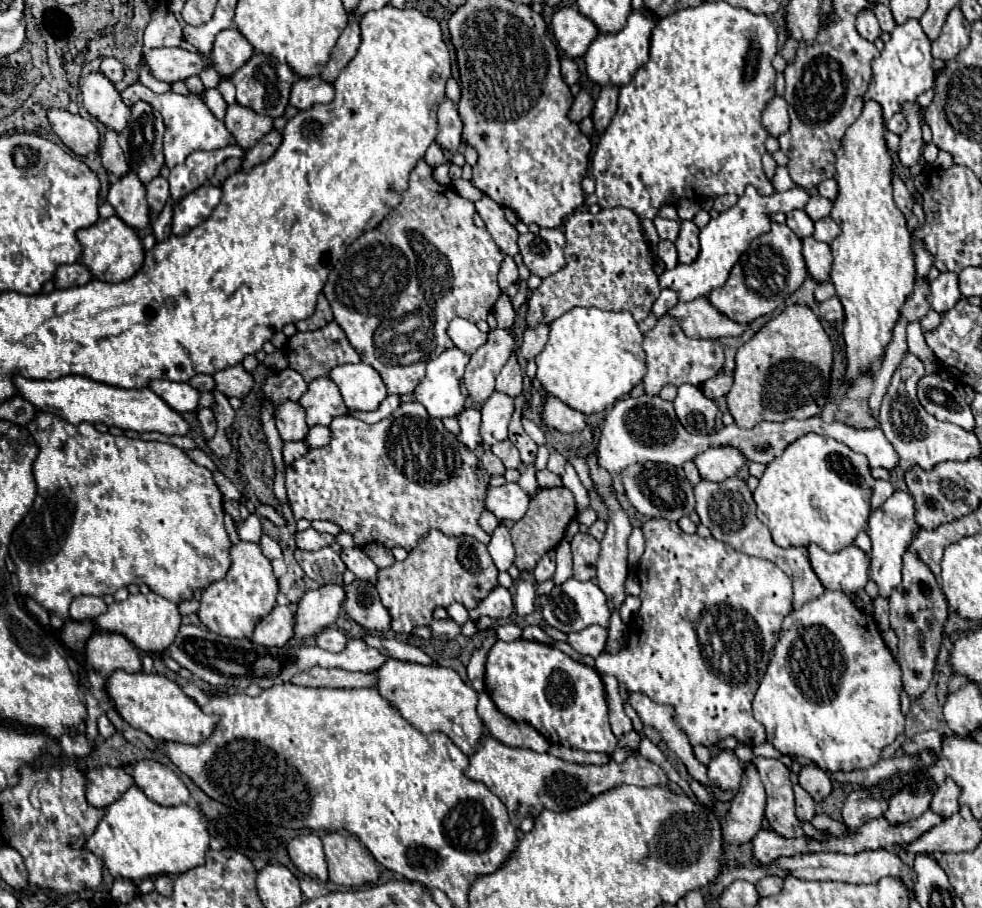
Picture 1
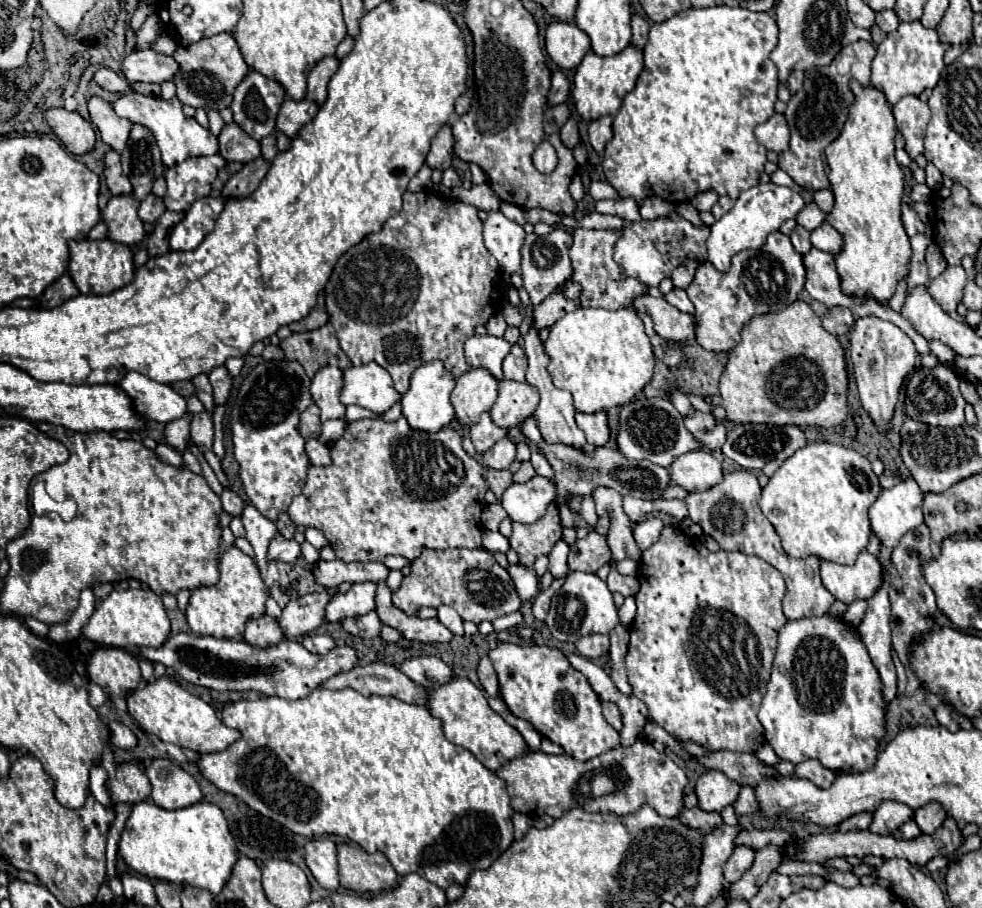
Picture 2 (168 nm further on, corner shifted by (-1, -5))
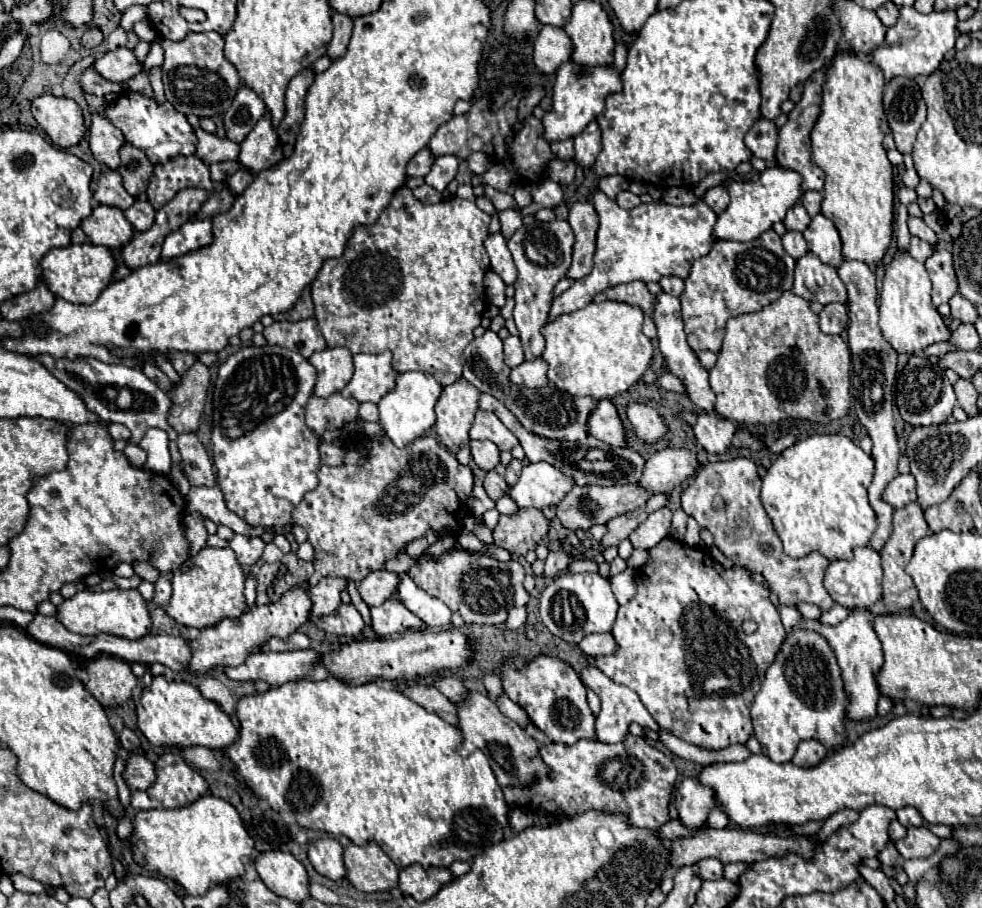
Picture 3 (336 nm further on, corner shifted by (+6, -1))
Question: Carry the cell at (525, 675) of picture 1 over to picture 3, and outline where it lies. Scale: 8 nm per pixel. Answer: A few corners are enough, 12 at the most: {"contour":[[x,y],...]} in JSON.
{"contour":[[559,658],[501,662],[503,692],[549,740],[597,740],[579,674]]}

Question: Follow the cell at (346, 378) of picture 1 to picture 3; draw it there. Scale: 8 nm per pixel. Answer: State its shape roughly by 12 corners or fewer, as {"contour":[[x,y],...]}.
{"contour":[[355,354],[341,394],[379,402],[397,372],[391,354]]}

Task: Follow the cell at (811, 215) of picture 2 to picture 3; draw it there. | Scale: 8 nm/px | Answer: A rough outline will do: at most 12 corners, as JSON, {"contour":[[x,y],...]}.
{"contour":[[801,204],[789,208],[783,220],[787,230],[803,232],[809,226]]}

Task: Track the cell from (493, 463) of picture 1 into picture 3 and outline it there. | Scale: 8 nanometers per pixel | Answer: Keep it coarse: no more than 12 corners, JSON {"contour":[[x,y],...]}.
{"contour":[[497,470],[487,472],[483,486],[491,500],[509,488]]}

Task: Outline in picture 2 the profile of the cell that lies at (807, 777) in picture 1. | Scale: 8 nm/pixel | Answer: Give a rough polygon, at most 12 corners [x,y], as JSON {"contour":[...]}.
{"contour":[[818,760],[796,764],[794,774],[820,788],[830,786],[836,772]]}

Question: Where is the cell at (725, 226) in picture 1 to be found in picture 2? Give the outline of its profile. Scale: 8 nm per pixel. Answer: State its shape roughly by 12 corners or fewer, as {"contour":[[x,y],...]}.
{"contour":[[756,184],[712,224],[708,260],[728,270],[804,208],[786,186]]}

